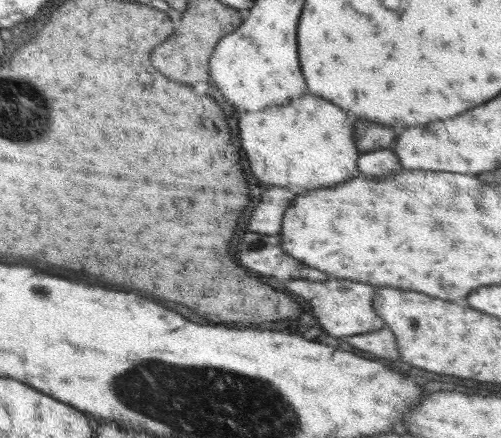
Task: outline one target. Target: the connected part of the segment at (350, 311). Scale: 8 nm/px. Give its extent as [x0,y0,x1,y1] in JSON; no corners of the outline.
[286,280,385,338]

